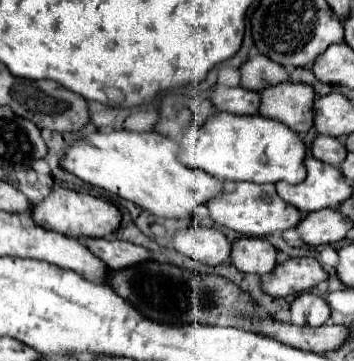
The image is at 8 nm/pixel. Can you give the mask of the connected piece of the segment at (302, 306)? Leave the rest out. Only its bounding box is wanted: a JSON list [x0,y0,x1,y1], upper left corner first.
[291,293,331,327]

